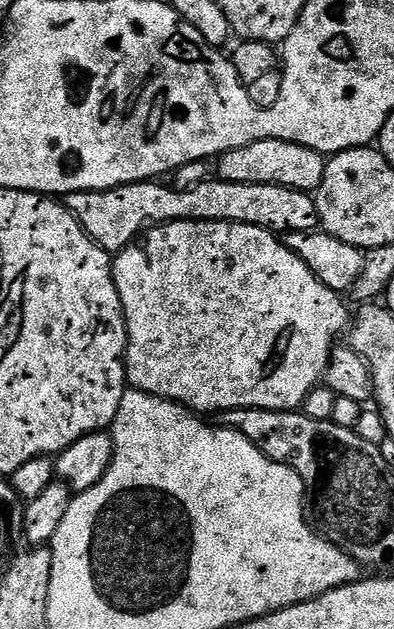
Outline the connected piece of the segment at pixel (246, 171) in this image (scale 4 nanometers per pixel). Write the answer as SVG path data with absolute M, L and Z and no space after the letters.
M266 139L250 143L246 147L231 149L219 158L219 180L230 183L254 183L255 185L285 185L303 193L319 189L326 164L325 154L310 147L302 147L285 141Z

